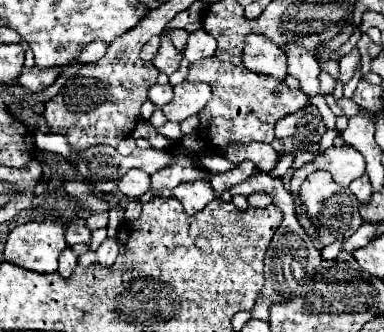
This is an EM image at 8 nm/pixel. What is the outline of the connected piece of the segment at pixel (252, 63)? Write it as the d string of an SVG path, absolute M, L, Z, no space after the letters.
M249 36L245 40L243 64L247 66L247 70L251 70L255 74L263 74L263 76L275 78L279 82L283 82L287 76L285 52L261 36Z

